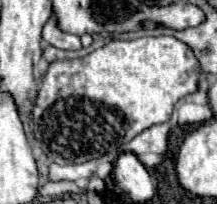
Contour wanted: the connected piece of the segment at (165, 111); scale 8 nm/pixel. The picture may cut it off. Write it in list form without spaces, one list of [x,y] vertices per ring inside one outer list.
[[[173,36],[111,40],[103,48],[97,48],[83,58],[55,60],[49,64],[33,110],[35,138],[41,142],[41,148],[47,154],[47,158],[51,158],[57,164],[79,164],[99,158],[99,154],[115,152],[123,142],[129,142],[145,128],[167,122],[171,118],[175,102],[195,92],[197,82],[197,58],[189,50],[189,46],[185,46]]]

